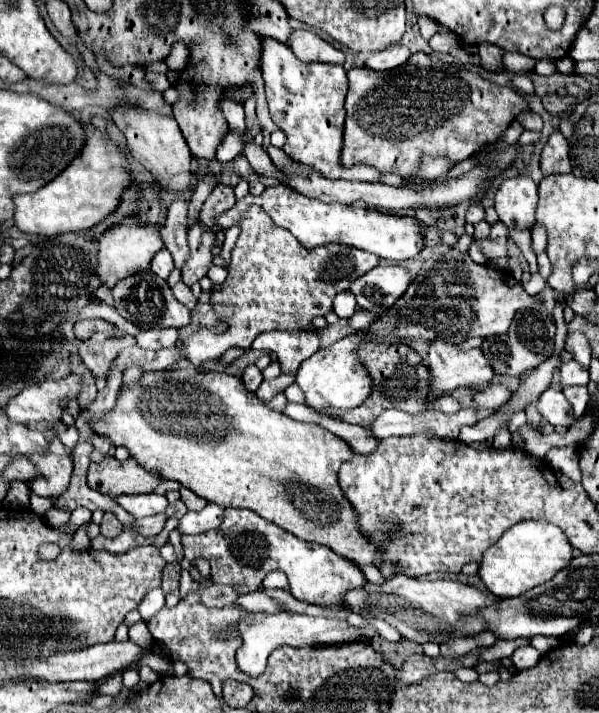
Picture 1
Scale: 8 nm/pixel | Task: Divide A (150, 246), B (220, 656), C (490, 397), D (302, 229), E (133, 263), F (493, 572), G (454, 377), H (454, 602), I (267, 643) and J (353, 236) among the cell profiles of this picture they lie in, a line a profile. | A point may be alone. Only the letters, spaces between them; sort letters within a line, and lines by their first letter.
A E
B
C
D J
F
G
H
I

